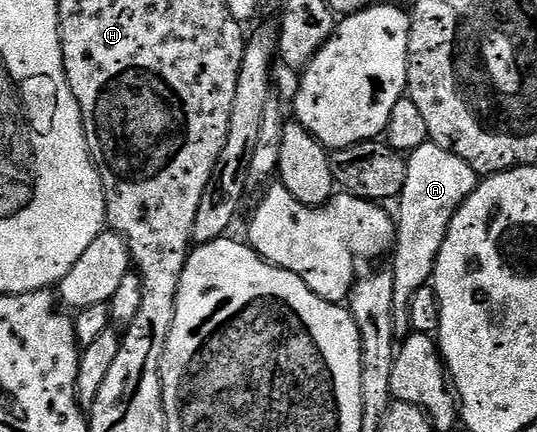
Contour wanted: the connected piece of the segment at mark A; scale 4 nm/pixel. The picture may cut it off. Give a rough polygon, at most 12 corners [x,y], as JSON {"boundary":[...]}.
{"boundary":[[424,142],[408,155],[391,251],[397,335],[479,175]]}

